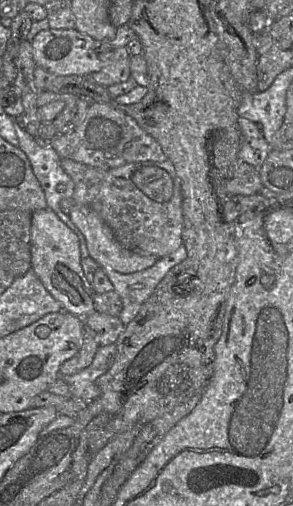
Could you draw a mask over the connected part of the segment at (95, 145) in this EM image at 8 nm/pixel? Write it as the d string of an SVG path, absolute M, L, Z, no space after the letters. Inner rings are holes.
M92 102L87 109L82 123L67 134L57 134L51 139L51 146L61 159L68 158L75 162L103 170L117 168L133 162L163 162L167 159L160 144L144 131L132 117L110 104L101 102Z

